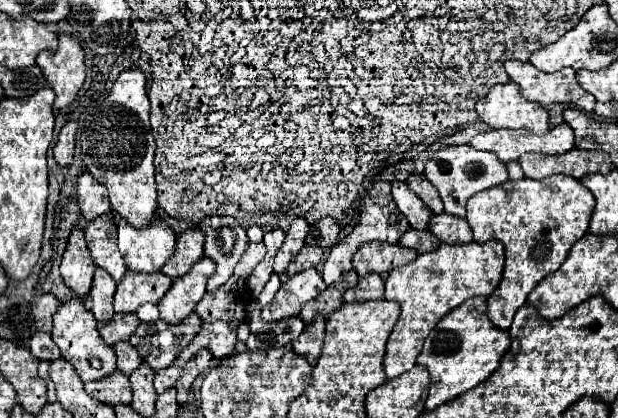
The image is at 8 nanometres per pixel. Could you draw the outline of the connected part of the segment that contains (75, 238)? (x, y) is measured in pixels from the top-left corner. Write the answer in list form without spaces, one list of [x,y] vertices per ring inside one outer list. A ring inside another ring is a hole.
[[[75,228],[69,236],[67,250],[61,260],[61,276],[79,298],[85,298],[91,290],[93,284],[93,272],[95,272],[95,262],[87,250],[83,230]]]

